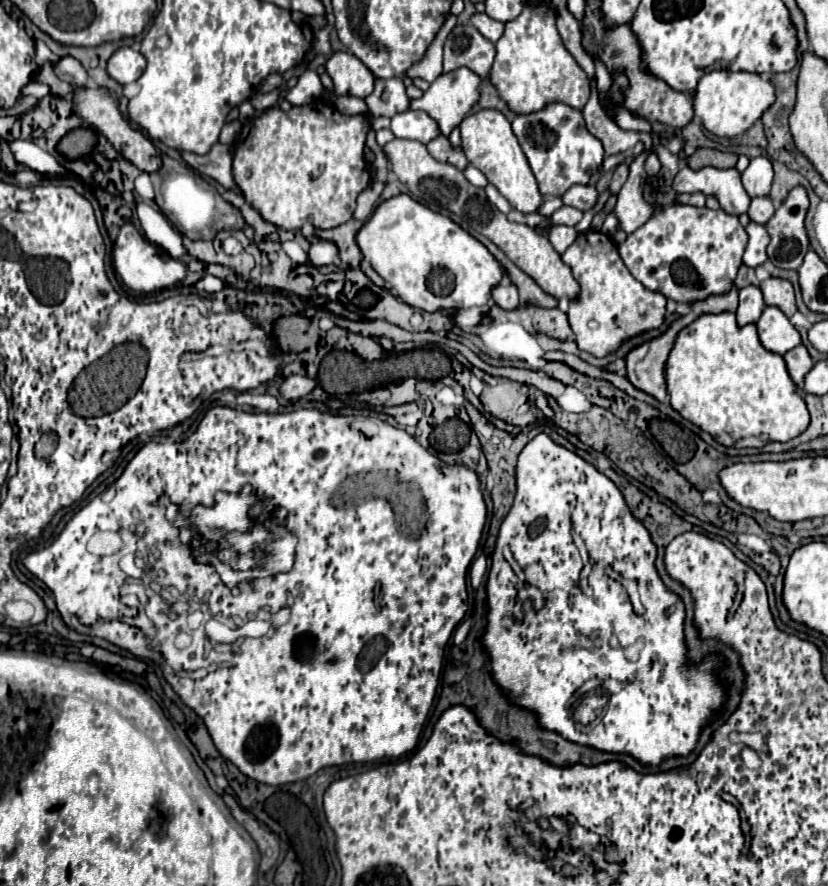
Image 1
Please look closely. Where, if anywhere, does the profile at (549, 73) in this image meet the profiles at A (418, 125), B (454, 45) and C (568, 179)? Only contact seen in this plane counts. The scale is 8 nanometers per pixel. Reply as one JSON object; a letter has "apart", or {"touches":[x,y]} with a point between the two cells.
{"A":"apart","B":{"touches":[492,63]},"C":{"touches":[548,103]}}

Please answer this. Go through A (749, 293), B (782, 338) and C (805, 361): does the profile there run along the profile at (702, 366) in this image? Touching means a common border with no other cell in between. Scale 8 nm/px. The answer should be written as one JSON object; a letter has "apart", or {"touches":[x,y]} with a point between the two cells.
{"A":{"touches":[738,321]},"B":{"touches":[763,345]},"C":{"touches":[787,371]}}

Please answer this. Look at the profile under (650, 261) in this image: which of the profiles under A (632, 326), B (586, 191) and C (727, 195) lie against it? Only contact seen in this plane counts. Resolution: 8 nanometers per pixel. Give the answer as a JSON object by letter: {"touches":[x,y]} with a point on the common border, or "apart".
{"A":{"touches":[635,277]},"B":"apart","C":{"touches":[727,212]}}

